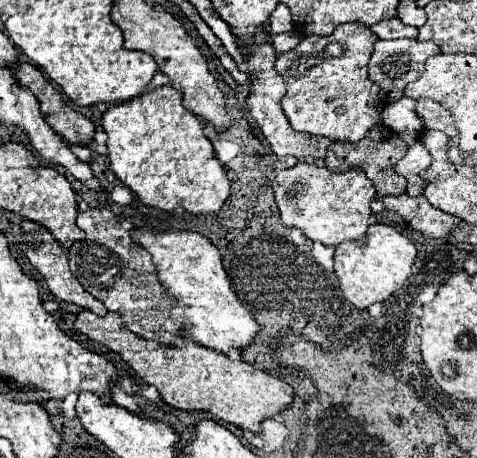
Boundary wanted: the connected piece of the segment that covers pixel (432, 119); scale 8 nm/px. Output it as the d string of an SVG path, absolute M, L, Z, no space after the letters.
M417 99L417 111L427 129L439 129L449 137L449 147L451 147L449 159L453 163L459 163L457 135L455 135L455 125L453 125L451 113L443 105L439 105L437 101L431 101L431 99Z

